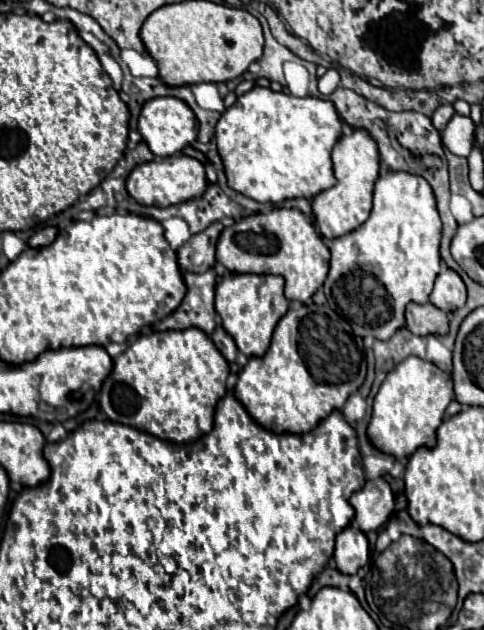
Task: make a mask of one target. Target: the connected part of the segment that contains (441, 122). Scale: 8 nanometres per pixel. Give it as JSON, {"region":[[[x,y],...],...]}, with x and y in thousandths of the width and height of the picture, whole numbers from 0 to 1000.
{"region":[[[917,165],[917,168],[909,168],[909,171],[897,178],[897,184],[893,184],[897,203],[901,203],[905,210],[917,210],[921,197],[934,190],[938,181],[942,181],[942,178],[938,178],[938,168],[934,168],[934,165]]]}

